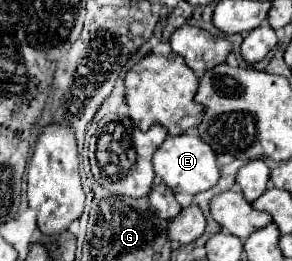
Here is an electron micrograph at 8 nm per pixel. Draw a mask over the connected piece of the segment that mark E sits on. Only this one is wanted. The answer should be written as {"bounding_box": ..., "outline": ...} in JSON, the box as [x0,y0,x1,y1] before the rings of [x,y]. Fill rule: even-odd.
{"bounding_box":[153,133,219,195],"outline":[[[183,133],[179,137],[167,137],[163,145],[153,155],[153,169],[155,175],[169,185],[175,193],[191,193],[197,195],[215,187],[219,181],[219,167],[215,151],[195,133]]]}

